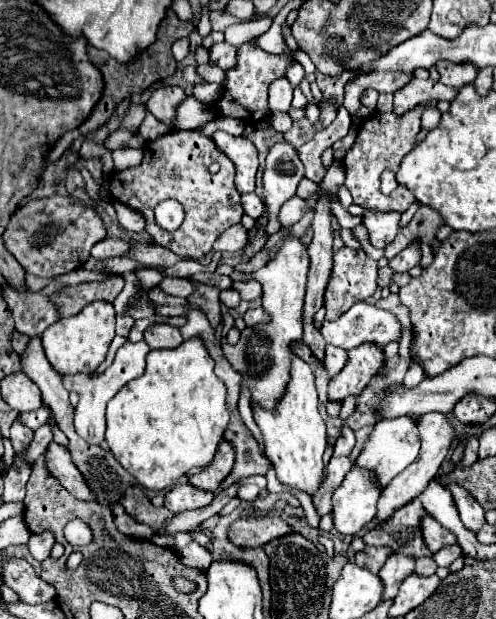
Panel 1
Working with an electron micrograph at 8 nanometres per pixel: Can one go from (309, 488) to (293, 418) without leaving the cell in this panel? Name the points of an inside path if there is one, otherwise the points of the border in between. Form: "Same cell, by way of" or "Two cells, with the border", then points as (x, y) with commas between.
Same cell, by way of (301, 465)

